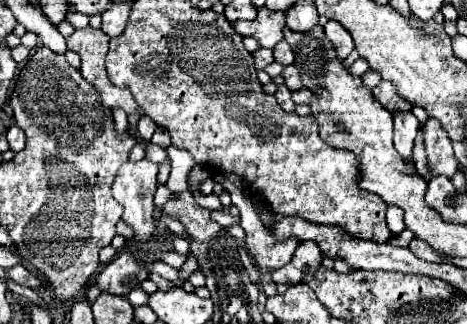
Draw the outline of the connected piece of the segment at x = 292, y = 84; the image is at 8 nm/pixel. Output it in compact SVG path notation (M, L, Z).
M287 65L281 73L281 77L285 79L285 85L291 89L291 91L299 91L303 85L301 85L301 77L299 77L299 71L295 65Z

